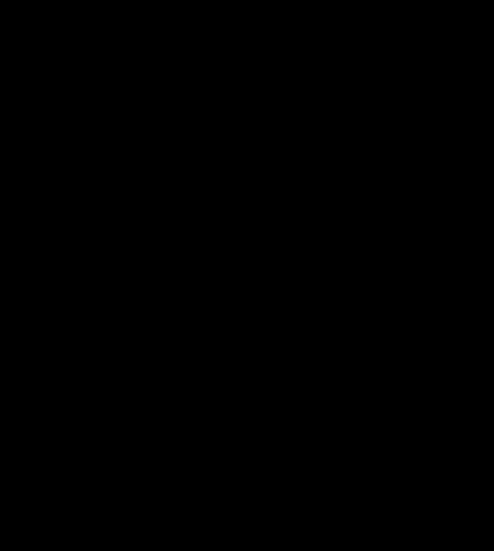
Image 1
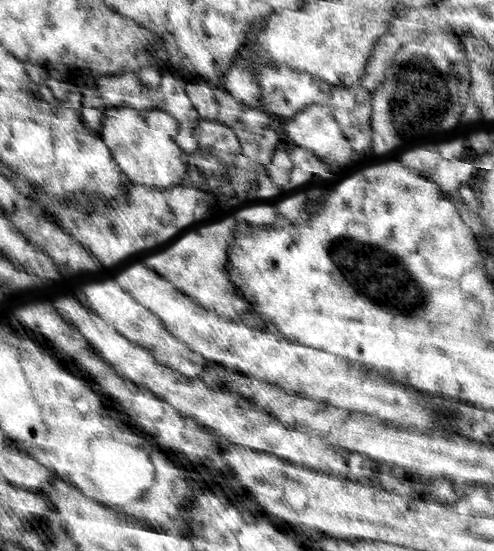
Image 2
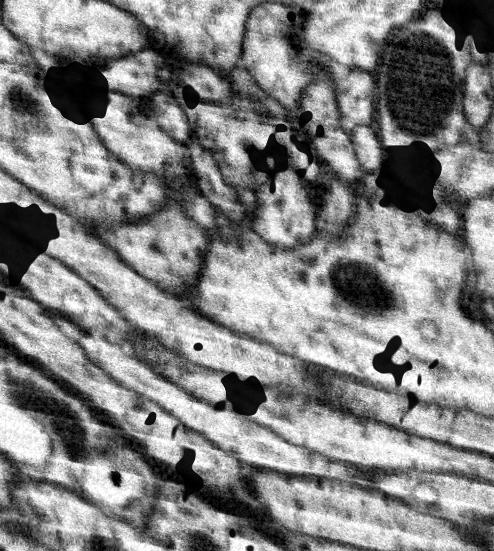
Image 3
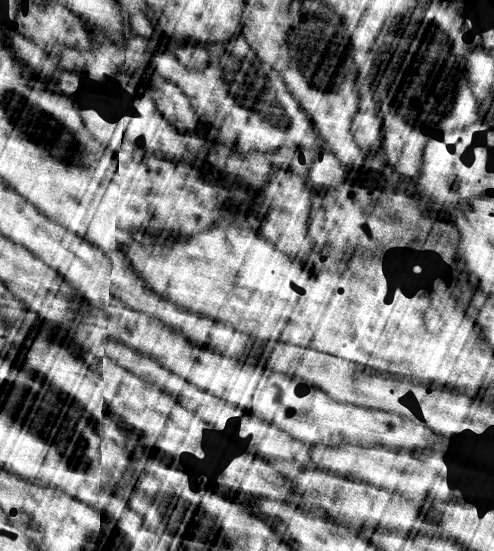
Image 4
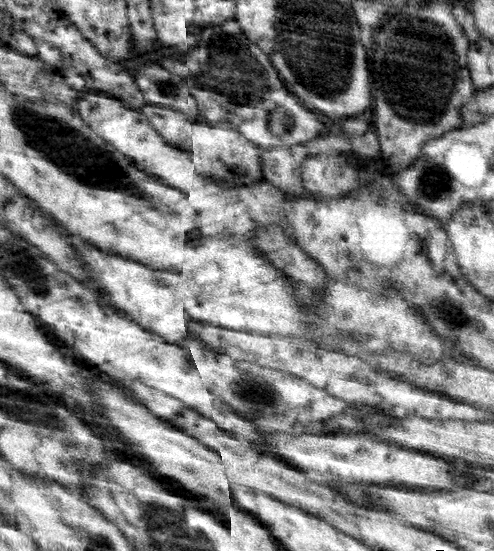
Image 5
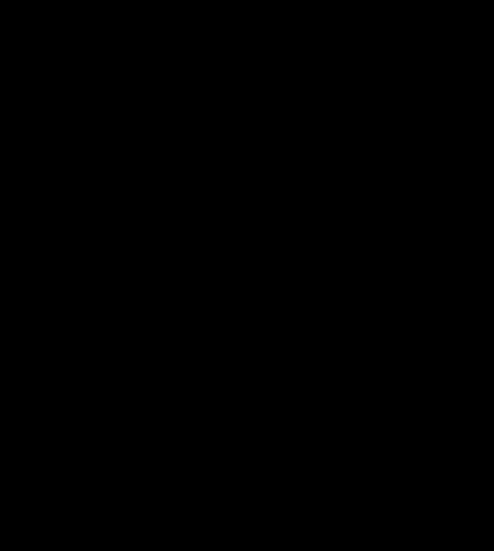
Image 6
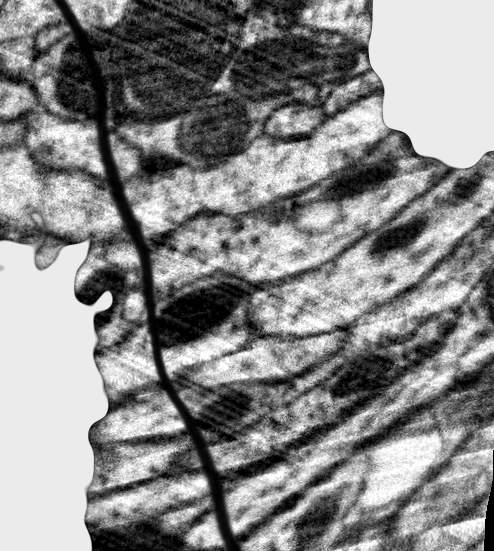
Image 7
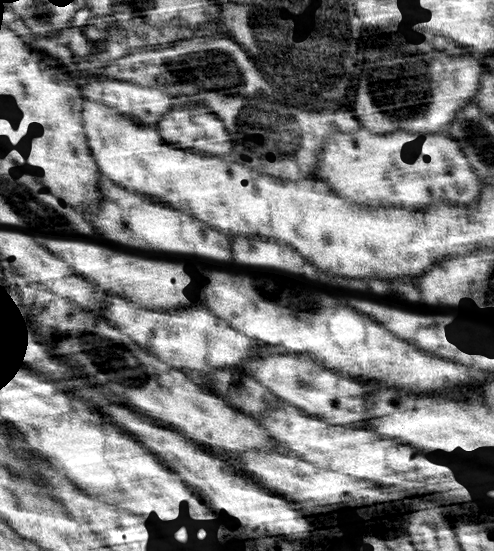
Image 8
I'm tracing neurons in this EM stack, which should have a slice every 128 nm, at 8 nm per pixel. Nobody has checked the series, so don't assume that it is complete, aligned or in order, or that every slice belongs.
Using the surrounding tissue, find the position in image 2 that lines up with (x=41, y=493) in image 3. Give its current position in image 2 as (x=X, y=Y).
(x=47, y=483)

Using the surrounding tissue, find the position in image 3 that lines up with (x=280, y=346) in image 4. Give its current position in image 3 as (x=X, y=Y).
(x=279, y=358)

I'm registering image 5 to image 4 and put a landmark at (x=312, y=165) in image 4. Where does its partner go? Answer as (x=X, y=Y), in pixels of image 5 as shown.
(x=310, y=163)

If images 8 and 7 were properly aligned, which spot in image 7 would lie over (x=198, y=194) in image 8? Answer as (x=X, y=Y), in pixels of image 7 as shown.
(x=281, y=180)

